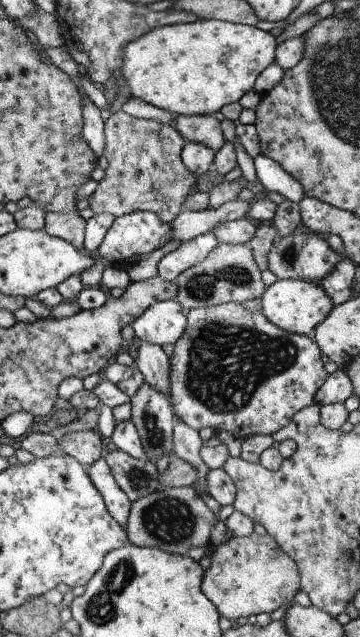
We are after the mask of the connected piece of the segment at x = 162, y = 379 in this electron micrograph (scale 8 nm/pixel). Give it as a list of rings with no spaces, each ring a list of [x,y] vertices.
[[[141,342],[134,364],[147,384],[170,399],[170,359],[160,345]]]

